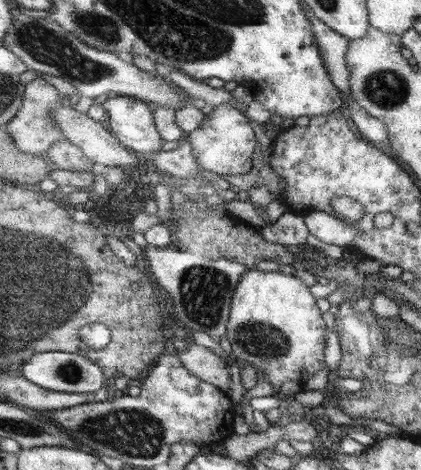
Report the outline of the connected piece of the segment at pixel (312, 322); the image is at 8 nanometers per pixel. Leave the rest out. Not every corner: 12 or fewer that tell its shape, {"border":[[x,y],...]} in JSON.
{"border":[[255,268],[234,292],[237,362],[276,391],[327,369],[301,278]]}

